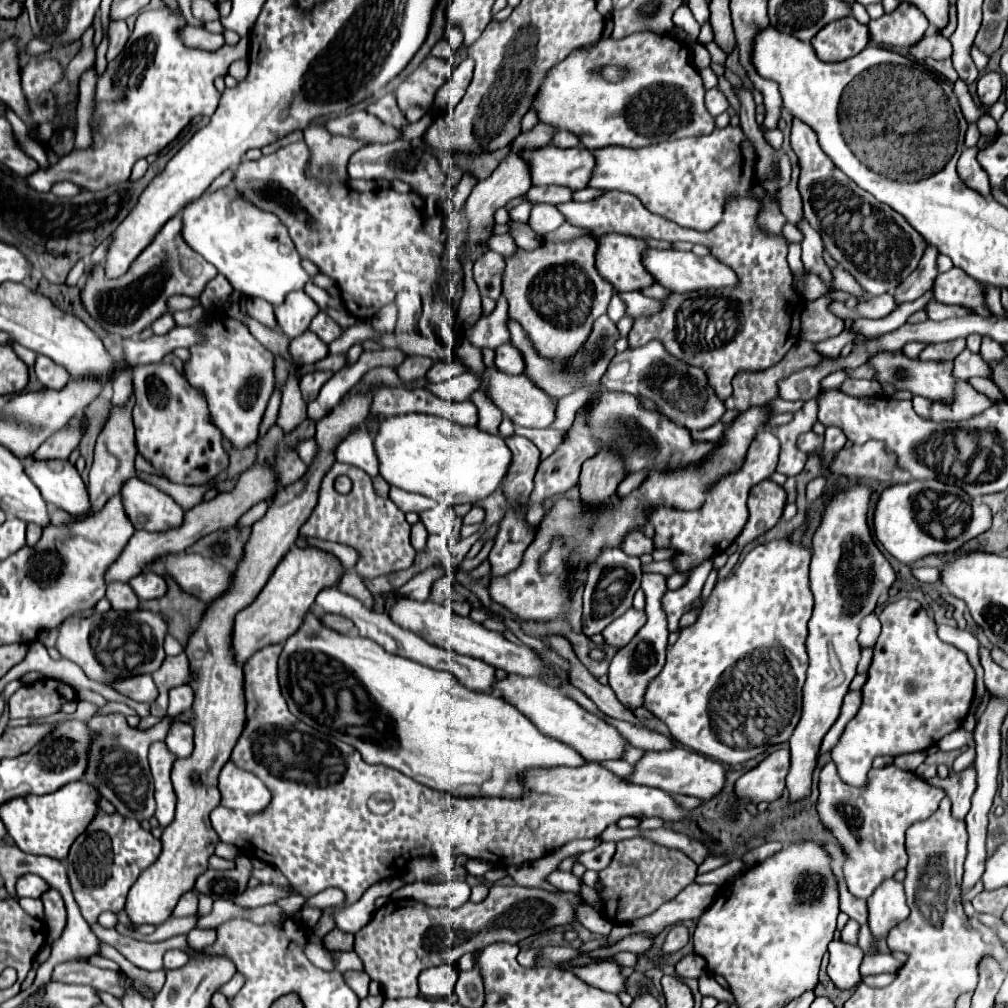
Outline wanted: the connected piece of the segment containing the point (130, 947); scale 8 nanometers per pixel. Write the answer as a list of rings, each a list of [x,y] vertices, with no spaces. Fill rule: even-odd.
[[[92,924],[92,932],[98,938],[104,938],[104,942],[116,946],[116,950],[120,954],[124,954],[124,958],[128,958],[134,966],[154,972],[154,970],[162,970],[162,956],[166,950],[170,948],[186,948],[186,936],[174,936],[170,940],[164,942],[142,942],[136,938],[128,938],[128,936],[120,936],[116,930],[112,928],[104,928],[100,924]]]

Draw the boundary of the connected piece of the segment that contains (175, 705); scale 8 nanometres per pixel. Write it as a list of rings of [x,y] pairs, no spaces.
[[[185,684],[172,688],[168,692],[168,697],[169,705],[166,713],[168,716],[177,716],[191,708],[194,700],[194,692],[189,685]]]

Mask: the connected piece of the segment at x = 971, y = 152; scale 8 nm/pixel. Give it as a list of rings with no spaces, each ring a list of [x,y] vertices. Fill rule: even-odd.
[[[966,148],[958,160],[958,174],[966,182],[966,186],[980,190],[984,196],[990,194],[990,184],[988,184],[988,174],[982,170],[982,166],[976,160],[978,148]]]

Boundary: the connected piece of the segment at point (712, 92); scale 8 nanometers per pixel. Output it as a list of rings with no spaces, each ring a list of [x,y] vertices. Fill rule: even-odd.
[[[716,86],[716,88],[710,88],[710,90],[706,92],[706,108],[708,108],[708,112],[710,112],[712,116],[722,114],[728,106],[730,106],[730,104],[728,104],[728,98],[724,96],[724,92],[722,92],[718,86]]]

